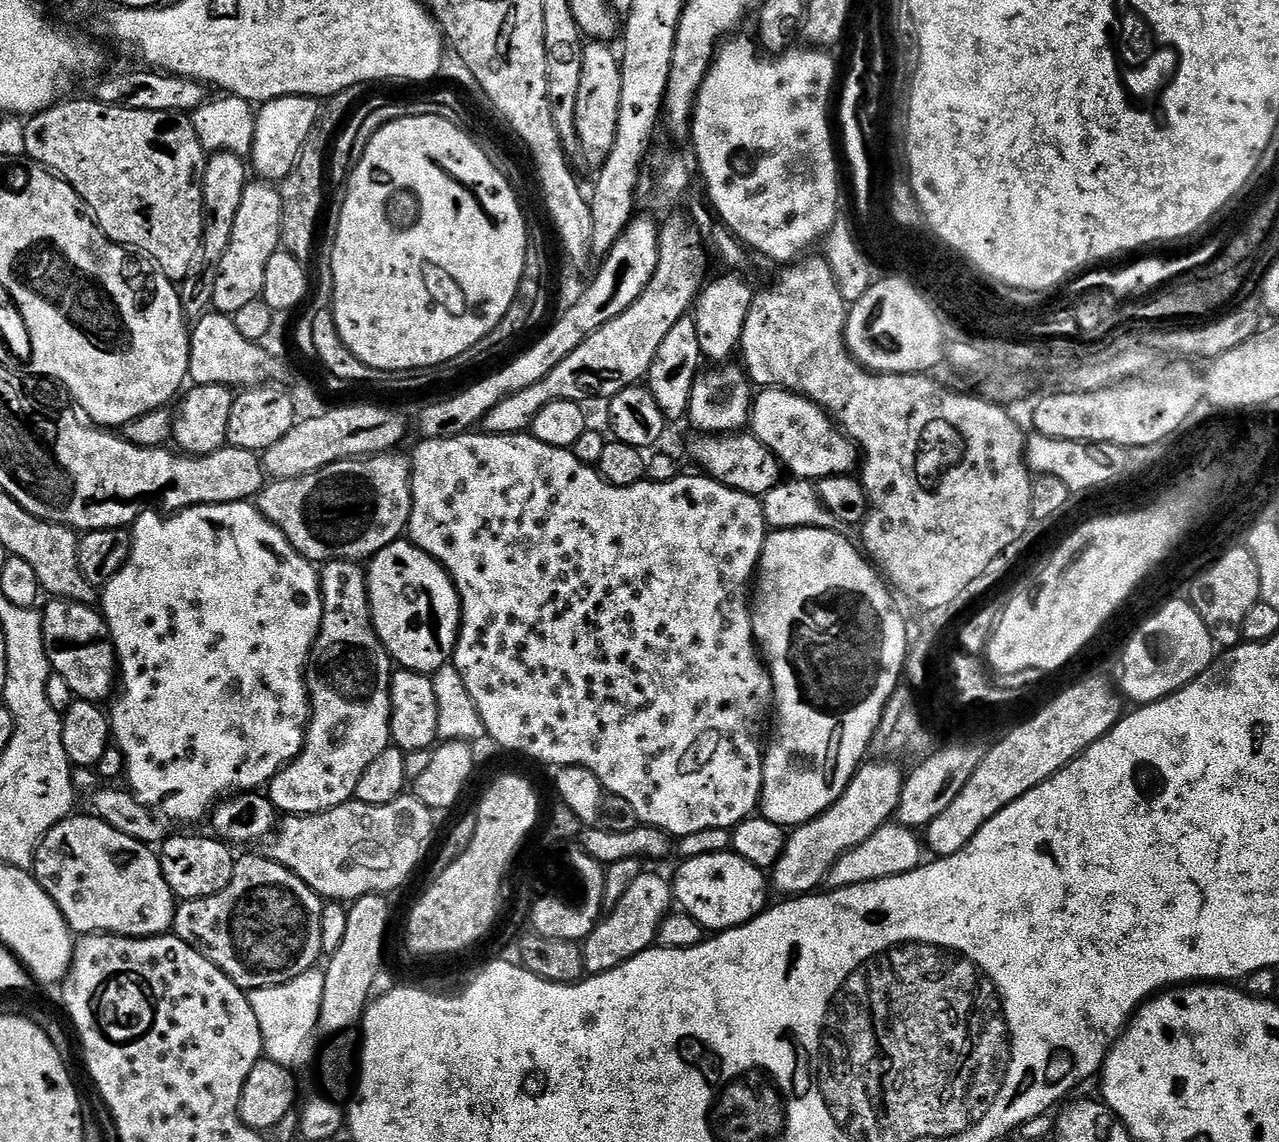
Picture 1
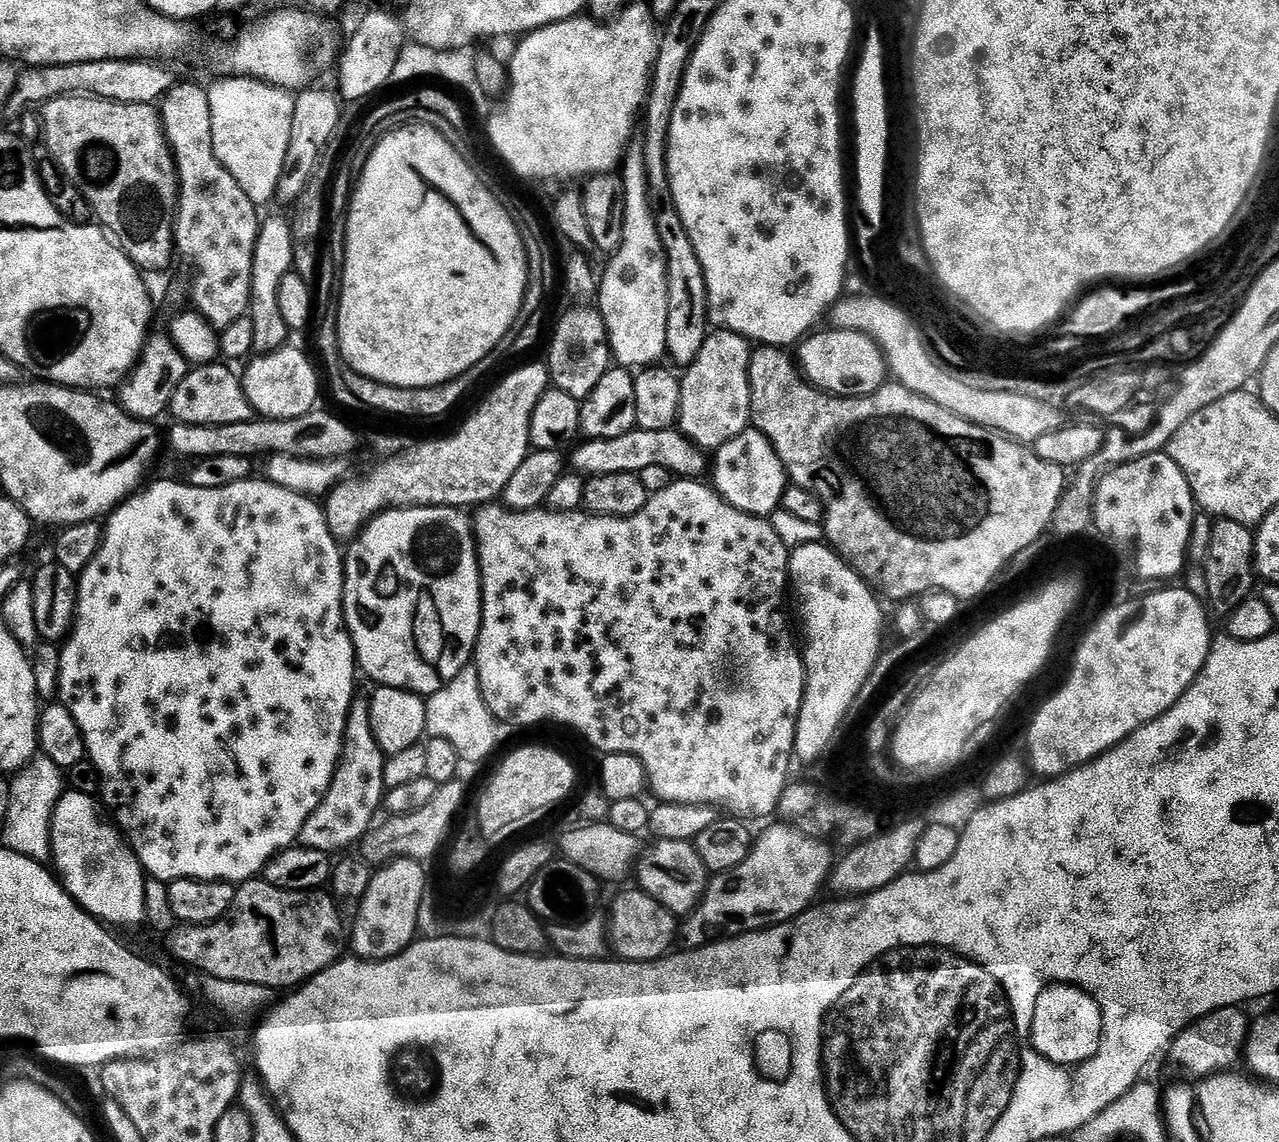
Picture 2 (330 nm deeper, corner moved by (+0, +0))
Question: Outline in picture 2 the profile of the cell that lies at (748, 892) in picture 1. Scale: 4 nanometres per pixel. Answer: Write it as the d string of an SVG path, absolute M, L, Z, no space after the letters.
M656 840L648 853L635 861L639 891L653 896L662 906L677 914L688 914L704 899L708 890L710 873L702 858L696 853L695 843L686 840Z

